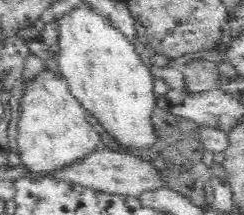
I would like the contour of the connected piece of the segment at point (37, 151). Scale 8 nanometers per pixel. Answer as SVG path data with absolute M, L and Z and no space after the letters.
M44 69L26 85L21 99L17 144L21 166L29 176L57 178L73 165L88 160L101 148L106 148L101 140L101 132L86 121L85 109L79 100L69 92L65 79Z

